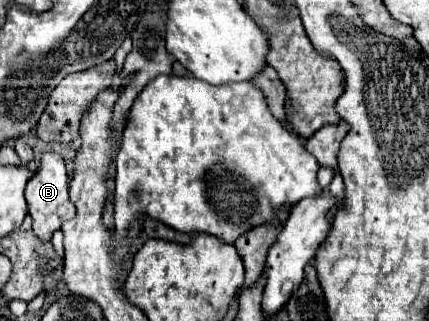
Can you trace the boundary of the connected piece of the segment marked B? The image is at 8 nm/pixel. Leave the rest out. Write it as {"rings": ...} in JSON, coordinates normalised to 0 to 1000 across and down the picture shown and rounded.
{"rings":[[[105,474],[96,492],[96,517],[82,548],[63,567],[58,617],[68,636],[68,667],[77,679],[77,717],[96,748],[119,748],[119,729],[142,710],[142,698],[175,673],[175,642],[161,623],[161,548],[152,530],[152,505],[133,474]]]}

